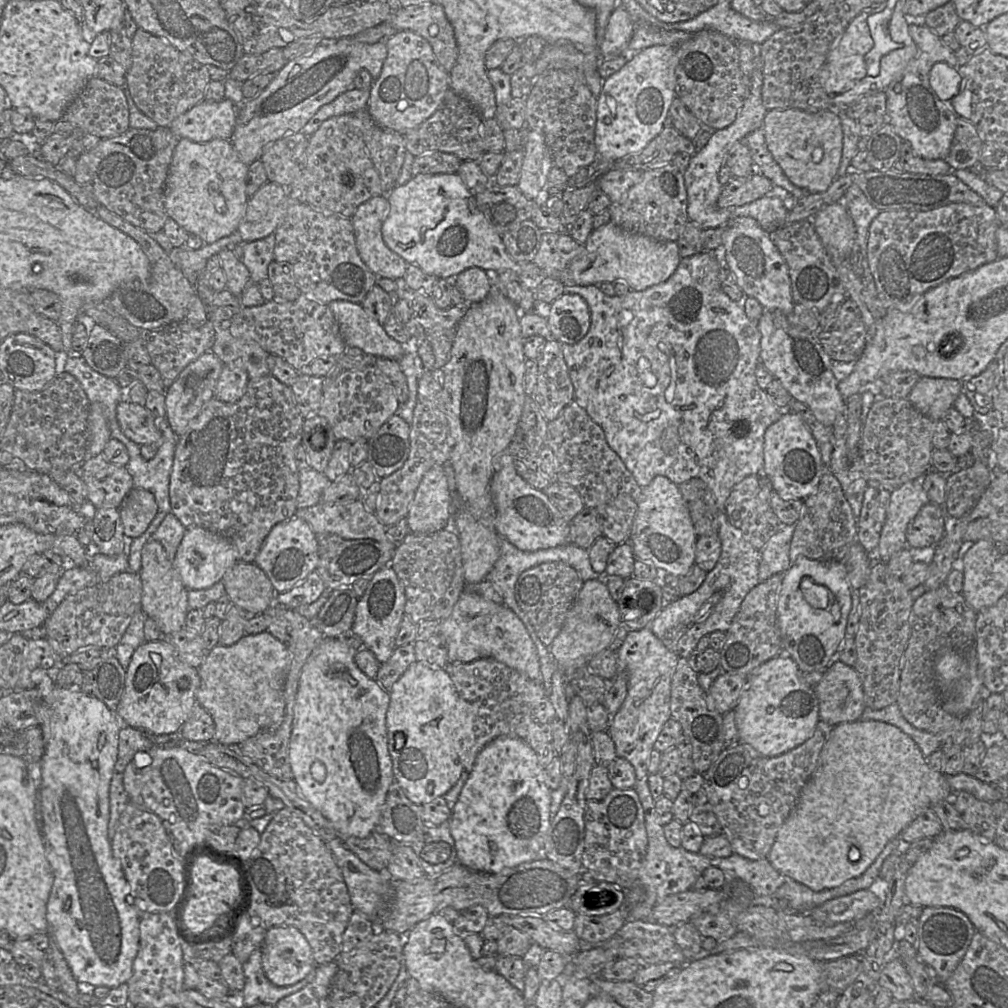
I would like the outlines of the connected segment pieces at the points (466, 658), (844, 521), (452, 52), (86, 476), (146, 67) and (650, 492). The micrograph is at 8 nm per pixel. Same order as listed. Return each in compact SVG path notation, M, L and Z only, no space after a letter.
M463 590L449 617L438 621L440 634L447 643L448 663L468 663L490 657L542 683L536 646L519 617L504 604Z
M826 472L817 491L804 501L805 507L796 523L790 546L790 561L793 564L799 557L819 561L842 561L850 547L857 540L857 521L837 478Z
M435 2L399 7L388 22L398 31L409 30L425 38L438 62L449 74L455 65L458 46L454 29L443 7Z
M102 455L88 456L76 468L86 489L86 501L95 509L117 508L133 489L133 480L124 466L109 463Z
M139 27L132 38L132 63L125 78L137 108L158 126L166 128L174 119L204 100L211 81L205 65Z
M656 476L649 485L641 489L629 539L635 558L652 563L657 570L665 570L671 575L682 577L695 565L697 539L678 485L664 476Z

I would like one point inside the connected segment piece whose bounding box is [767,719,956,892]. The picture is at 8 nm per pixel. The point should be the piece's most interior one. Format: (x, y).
(871, 781)

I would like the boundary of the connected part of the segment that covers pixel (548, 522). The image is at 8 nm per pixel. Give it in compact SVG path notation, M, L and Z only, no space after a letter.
M506 449L496 459L491 479L491 494L496 511L495 528L498 534L522 551L552 548L569 541L569 522L542 490L531 487L520 477L514 466L515 457Z

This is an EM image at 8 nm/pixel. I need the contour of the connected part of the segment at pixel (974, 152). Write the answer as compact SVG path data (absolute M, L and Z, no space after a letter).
M957 115L956 129L945 161L952 170L980 167L983 140L975 126Z

